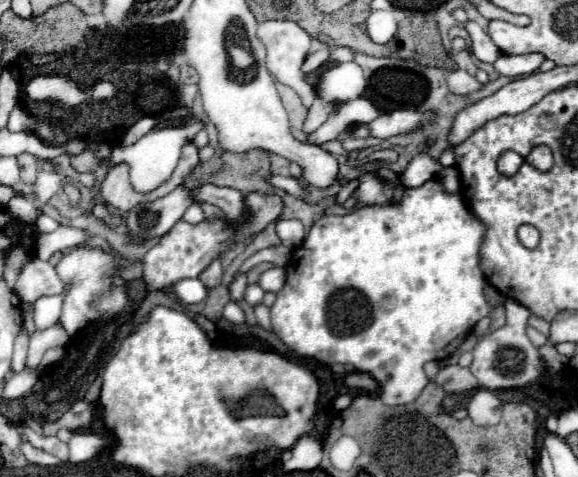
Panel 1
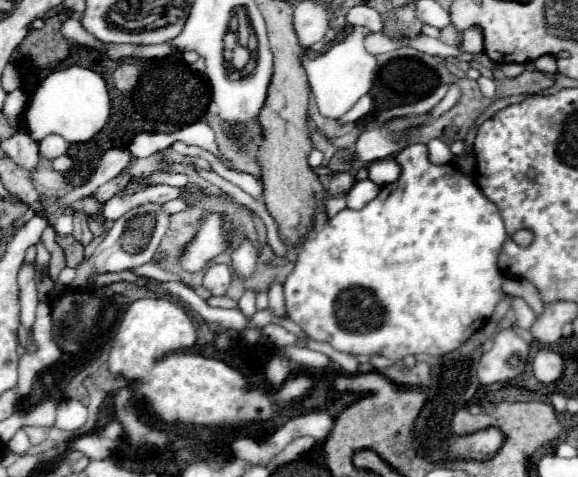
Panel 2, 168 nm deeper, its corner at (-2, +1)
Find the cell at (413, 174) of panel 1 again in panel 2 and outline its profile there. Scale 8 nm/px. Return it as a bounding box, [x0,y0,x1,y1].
[427,139,453,165]

